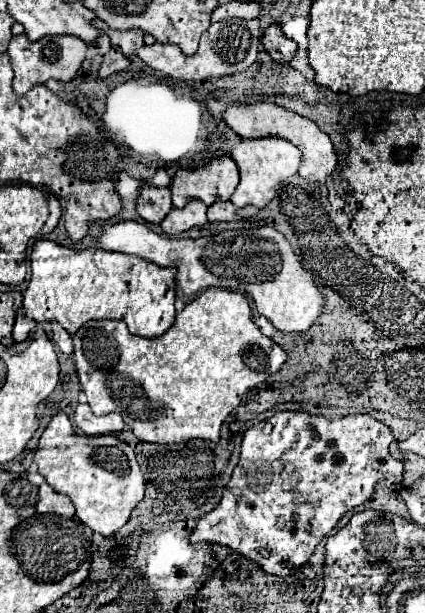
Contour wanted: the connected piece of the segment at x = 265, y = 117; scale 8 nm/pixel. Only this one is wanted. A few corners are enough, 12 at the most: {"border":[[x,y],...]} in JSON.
{"border":[[271,101],[231,103],[241,137],[281,135],[303,153],[301,175],[325,181],[333,143],[315,121]]}

